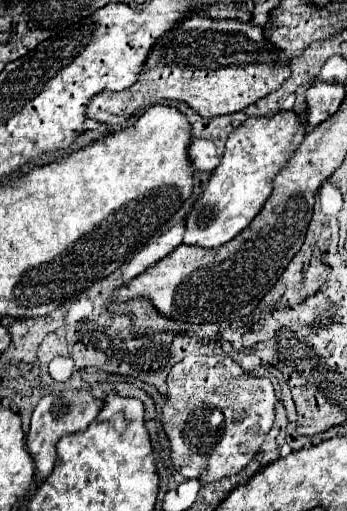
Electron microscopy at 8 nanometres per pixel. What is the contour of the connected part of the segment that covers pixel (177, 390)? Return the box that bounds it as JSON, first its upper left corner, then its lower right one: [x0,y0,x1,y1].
[161,354,275,482]

